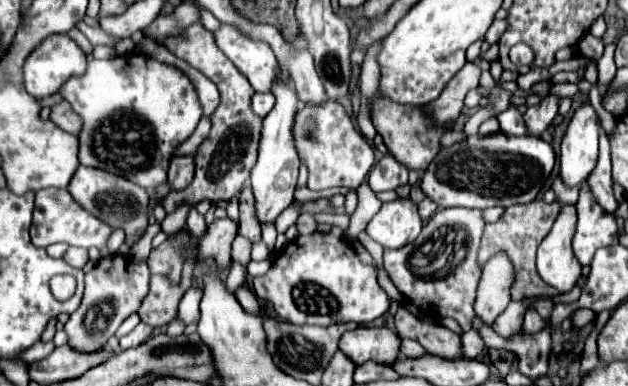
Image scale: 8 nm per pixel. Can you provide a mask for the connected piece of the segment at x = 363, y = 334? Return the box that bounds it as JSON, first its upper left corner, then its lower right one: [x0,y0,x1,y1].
[338,325,402,365]

